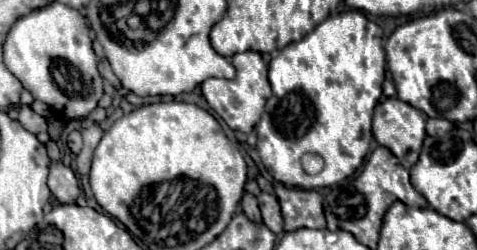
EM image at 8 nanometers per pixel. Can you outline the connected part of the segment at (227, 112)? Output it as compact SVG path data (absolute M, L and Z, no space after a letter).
M247 50L241 54L235 54L231 58L231 64L237 68L237 76L233 80L225 80L225 78L207 78L201 84L201 92L207 100L207 104L211 106L211 110L227 122L227 126L231 130L241 130L245 134L249 134L255 124L261 118L261 112L265 108L265 102L271 96L271 86L267 80L267 64L263 62L259 52Z

